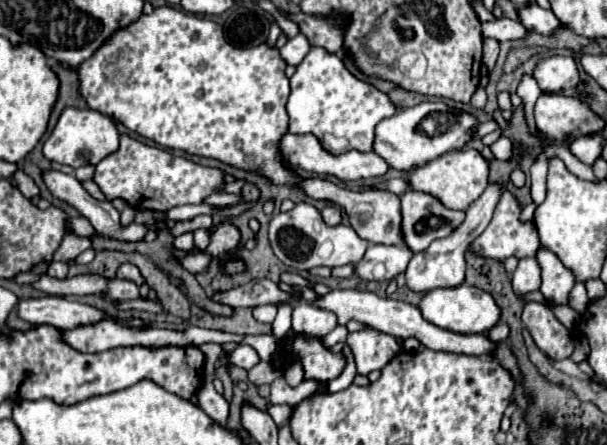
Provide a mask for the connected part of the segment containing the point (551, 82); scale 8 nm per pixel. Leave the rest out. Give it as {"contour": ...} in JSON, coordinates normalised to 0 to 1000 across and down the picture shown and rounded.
{"contour":[[[908,126],[888,135],[878,175],[891,198],[914,198],[914,189],[951,189],[954,162],[944,126]]]}

